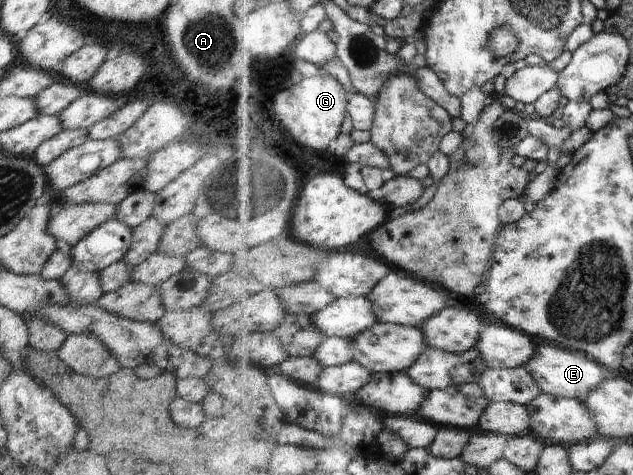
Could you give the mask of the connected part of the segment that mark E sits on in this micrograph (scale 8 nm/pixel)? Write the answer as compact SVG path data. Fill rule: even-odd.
M541 345L535 357L525 366L527 371L539 382L545 394L581 399L584 395L599 388L609 377L609 369L583 352L576 352L555 345Z

